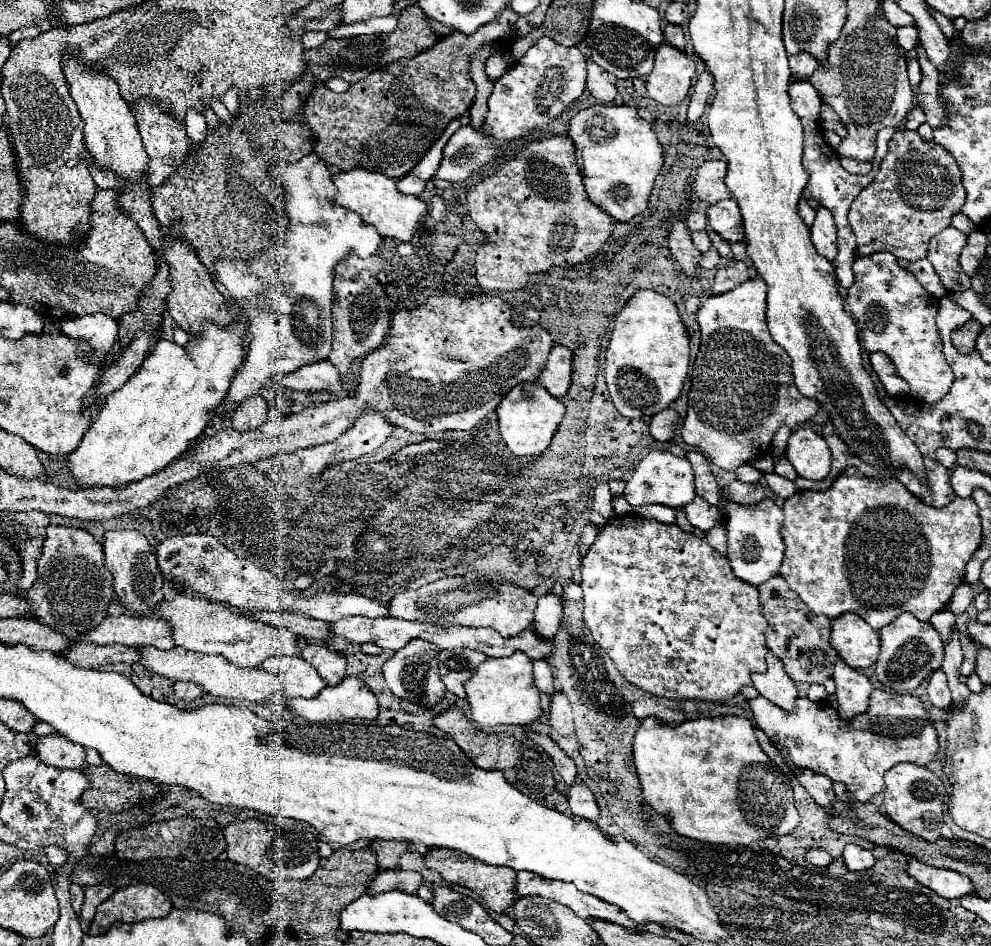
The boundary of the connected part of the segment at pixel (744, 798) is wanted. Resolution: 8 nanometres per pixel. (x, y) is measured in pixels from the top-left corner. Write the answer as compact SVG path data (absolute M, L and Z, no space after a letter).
M721 716L721 718L697 718L697 720L687 720L679 726L669 726L657 718L645 718L641 720L641 728L635 734L635 742L633 742L633 758L635 758L635 768L641 780L641 788L643 788L643 796L645 800L659 812L665 814L671 820L671 826L689 838L697 838L701 842L711 842L711 844L751 844L751 842L759 842L765 840L769 836L775 836L775 822L779 822L779 802L793 802L793 790L791 784L787 782L785 774L781 772L781 768L777 764L773 764L769 760L769 756L761 750L757 738L755 738L755 728L747 718L739 718L739 716Z

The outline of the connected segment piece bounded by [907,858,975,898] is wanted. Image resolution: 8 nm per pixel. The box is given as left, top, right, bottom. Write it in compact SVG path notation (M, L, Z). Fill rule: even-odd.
M917 858L909 860L907 872L917 882L921 882L923 886L931 888L933 892L941 894L943 898L963 898L967 894L975 894L975 886L967 876L947 870L947 868L933 868Z

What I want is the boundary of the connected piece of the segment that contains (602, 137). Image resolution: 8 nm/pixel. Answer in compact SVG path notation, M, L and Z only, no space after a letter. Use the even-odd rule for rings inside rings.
M593 104L585 110L579 110L569 122L569 138L575 144L575 158L577 158L577 166L579 166L581 174L583 174L585 190L589 194L589 200L595 206L599 206L609 216L613 216L615 220L621 220L621 222L631 220L635 214L639 214L647 208L653 180L663 166L663 148L661 148L655 132L651 130L651 126L637 114L635 108L623 106L623 104L621 106Z

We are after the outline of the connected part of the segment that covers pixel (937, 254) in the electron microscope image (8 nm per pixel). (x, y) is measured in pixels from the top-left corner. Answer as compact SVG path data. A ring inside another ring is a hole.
M953 226L941 230L929 242L927 260L933 264L935 272L939 274L943 286L949 292L963 290L963 284L959 282L959 274L961 274L959 254L961 254L961 250L963 250L965 244L967 244L967 234L959 232Z

